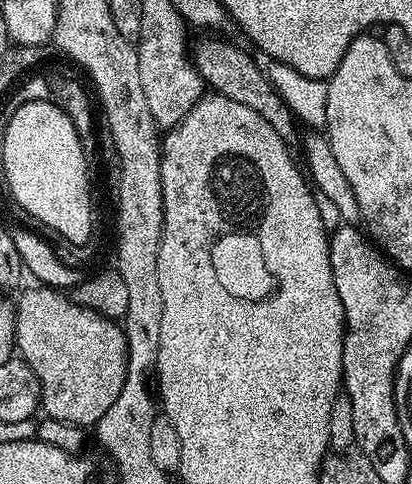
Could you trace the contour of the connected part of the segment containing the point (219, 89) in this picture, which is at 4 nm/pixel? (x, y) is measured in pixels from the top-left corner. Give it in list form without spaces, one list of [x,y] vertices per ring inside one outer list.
[[[226,37],[206,38],[210,39],[202,39],[195,47],[194,44],[192,47],[194,68],[200,73],[203,84],[215,95],[223,95],[232,101],[237,101],[240,105],[248,105],[248,109],[260,113],[260,117],[264,117],[264,121],[268,121],[268,125],[272,125],[272,129],[276,129],[276,133],[287,145],[297,144],[300,139],[299,124],[286,102],[279,97],[271,76],[267,72],[265,75],[258,68],[257,61],[246,52],[241,51],[236,44],[222,39]]]

